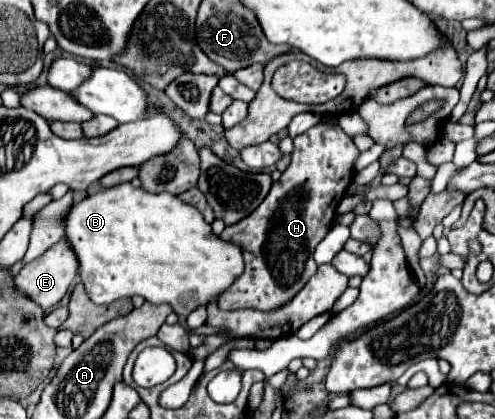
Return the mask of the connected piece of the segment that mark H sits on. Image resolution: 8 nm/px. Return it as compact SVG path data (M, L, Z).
M326 119L294 139L292 163L282 177L272 183L260 207L240 223L226 227L220 235L222 241L238 243L246 263L244 273L216 297L220 309L276 311L296 297L318 271L312 257L314 247L332 227L336 207L354 177L352 165L358 153L354 141L344 135L340 127L328 125Z

